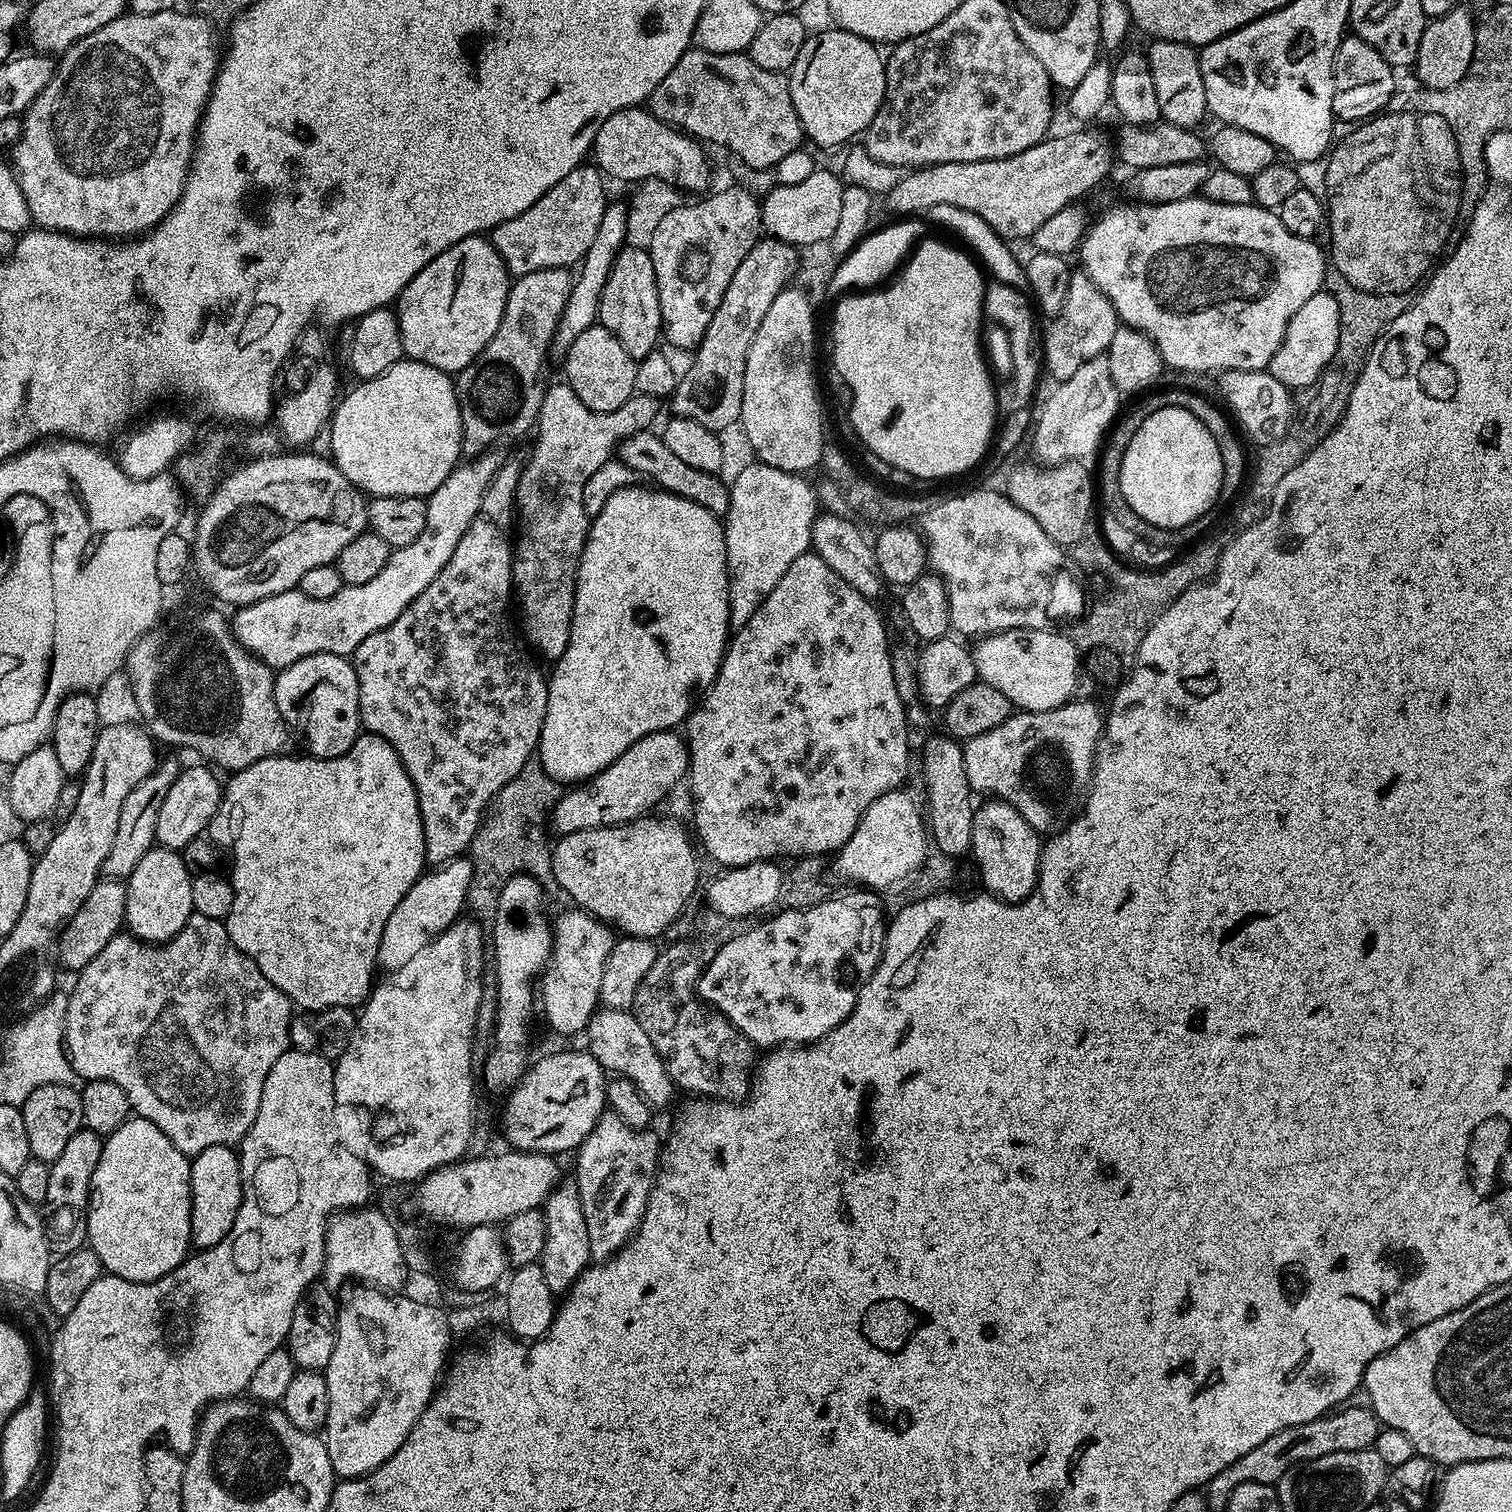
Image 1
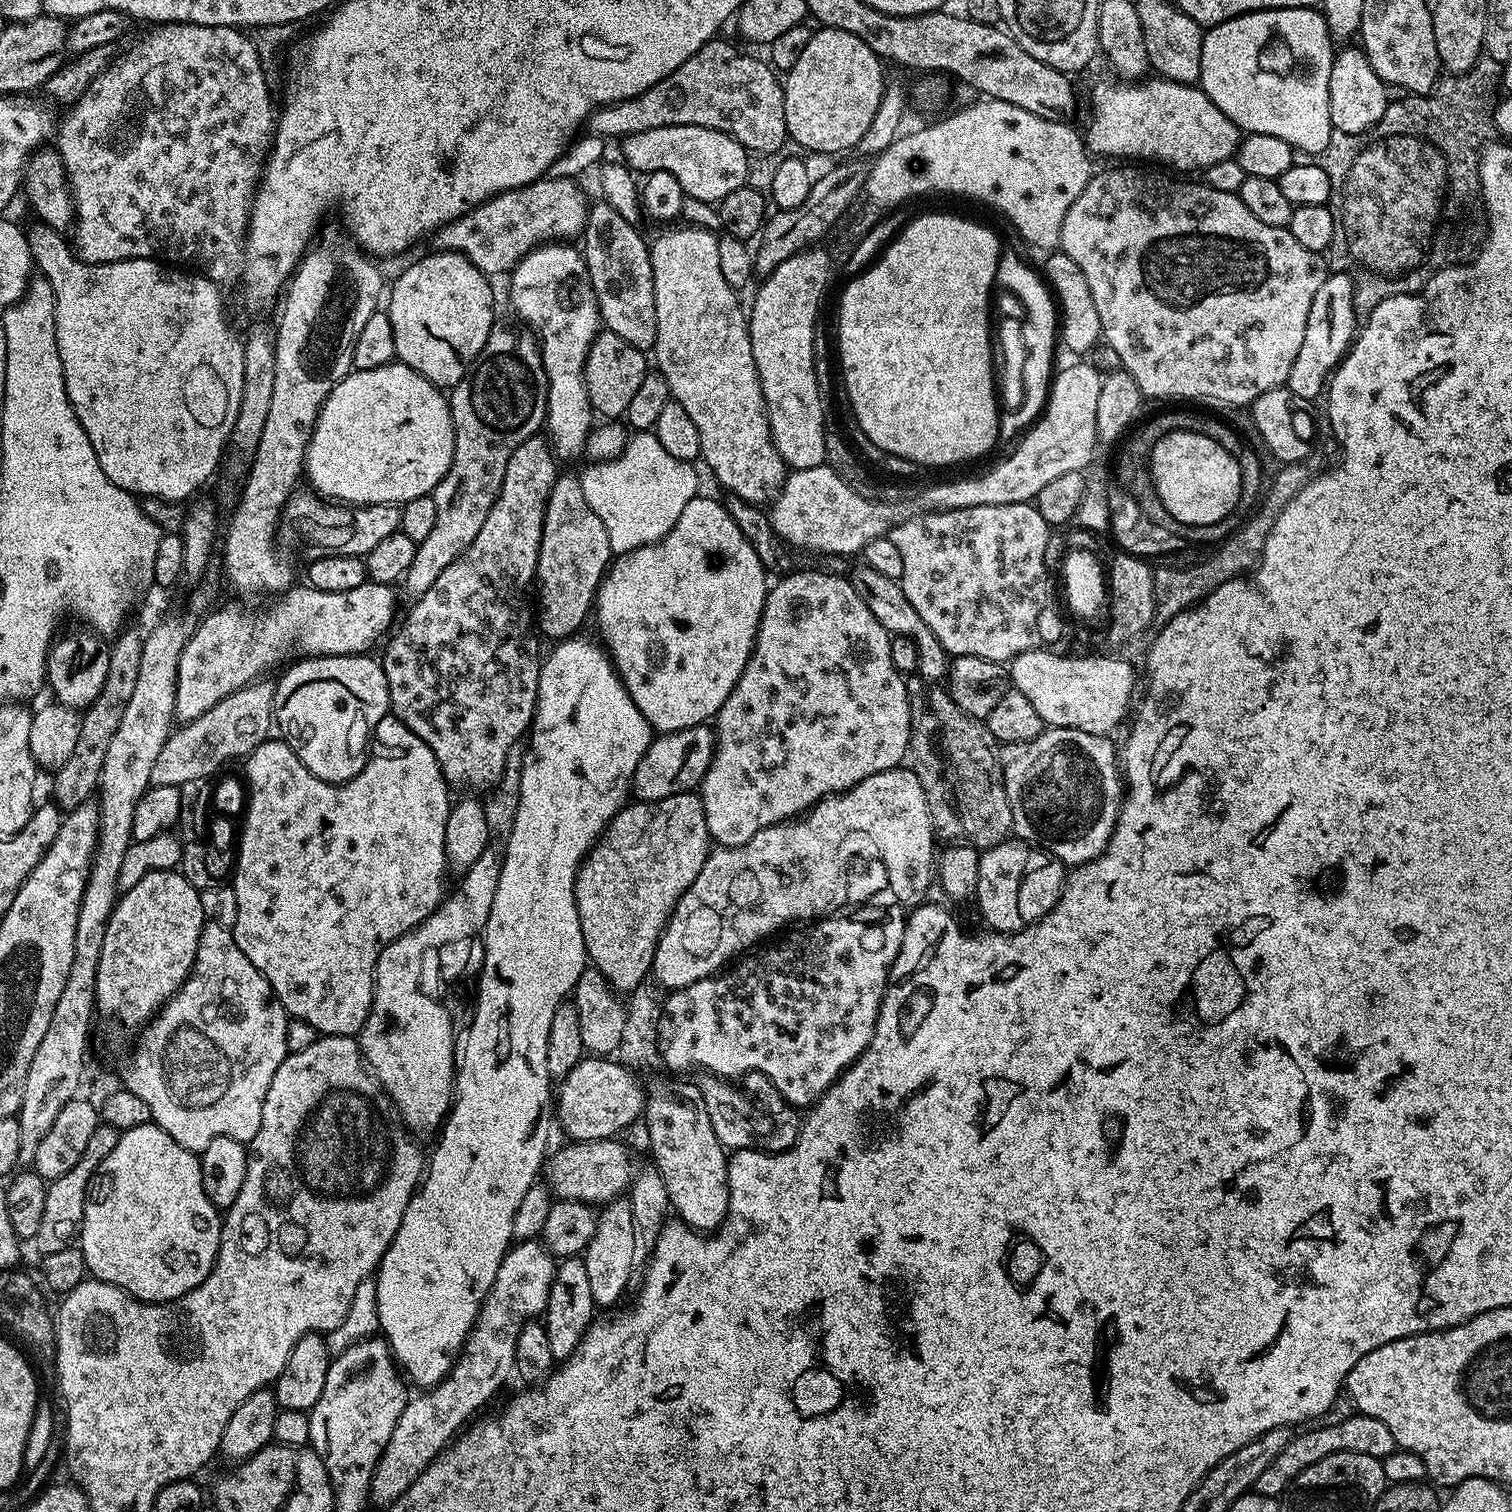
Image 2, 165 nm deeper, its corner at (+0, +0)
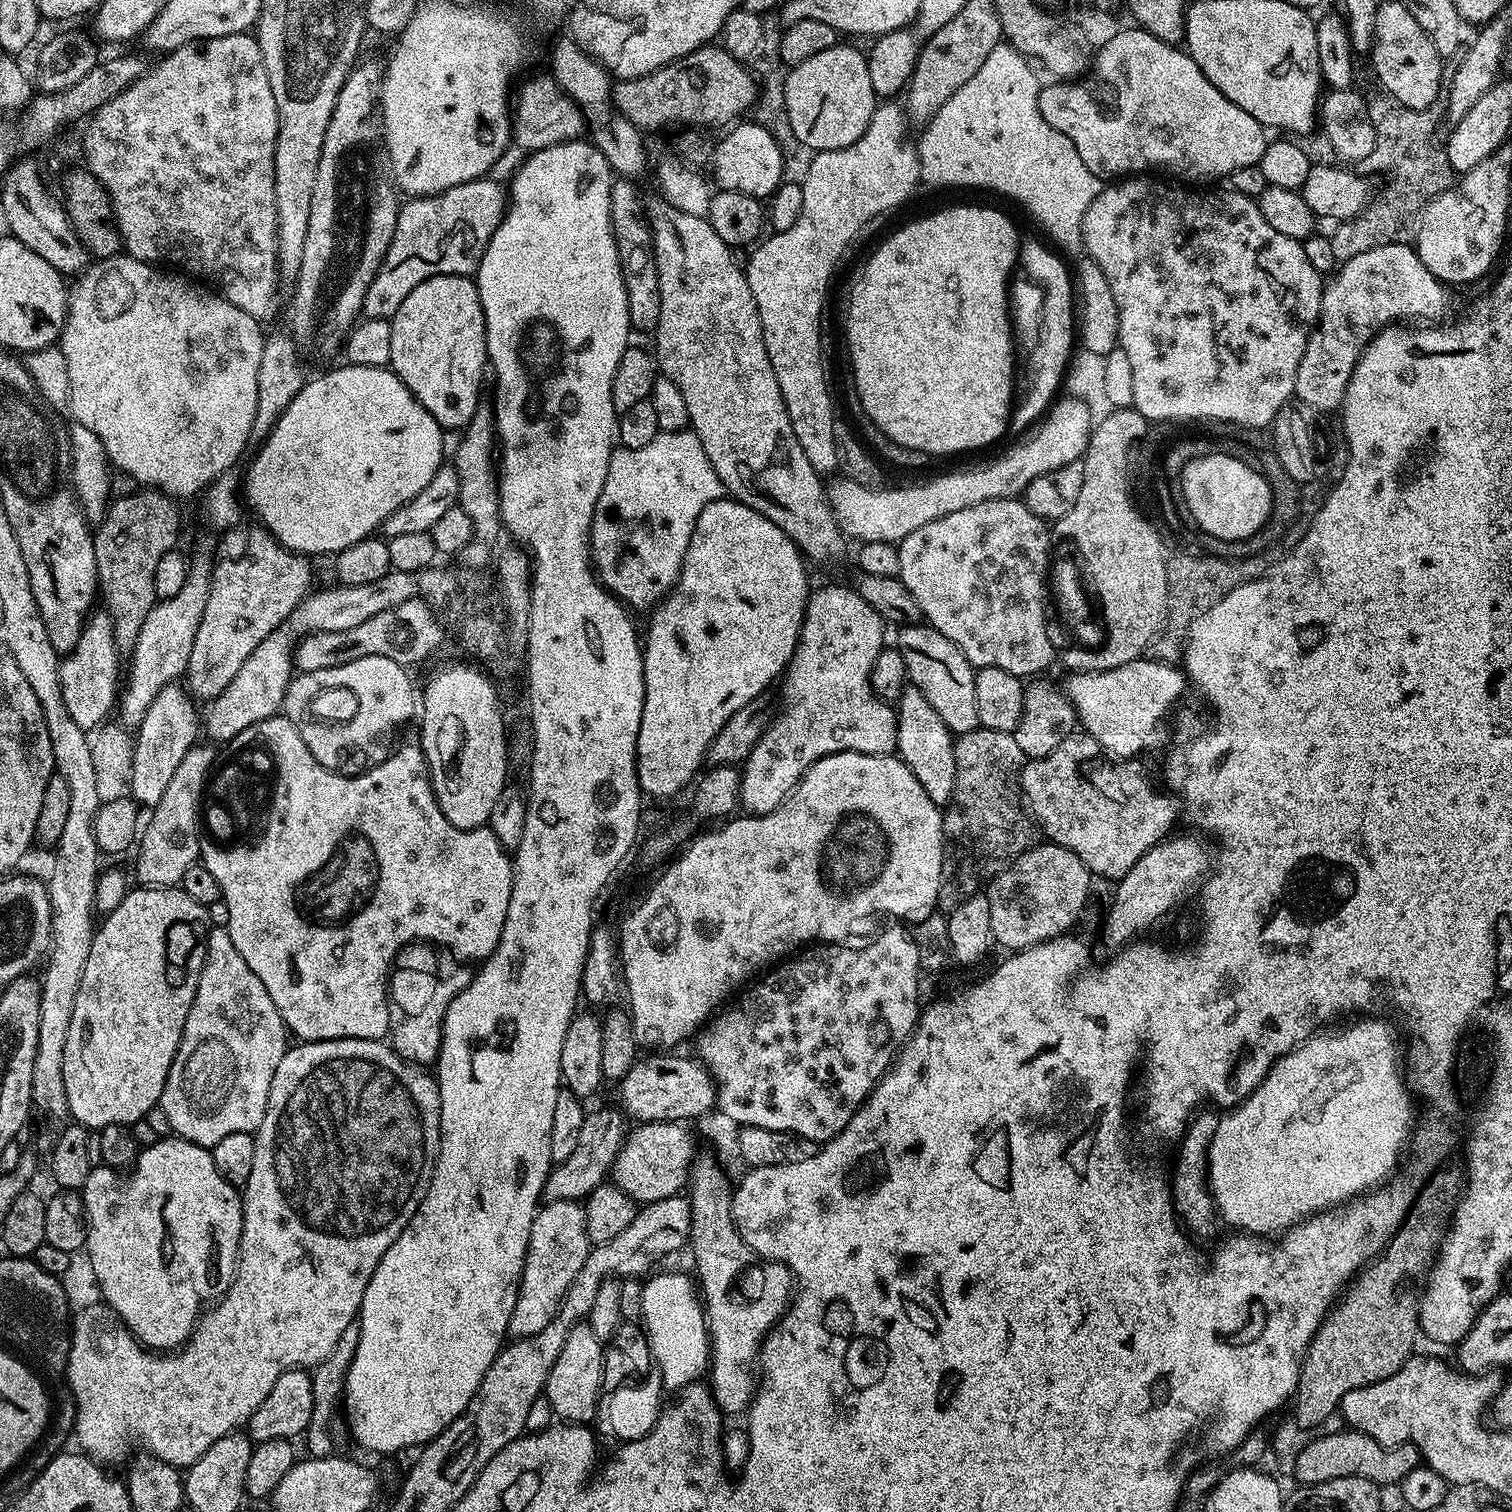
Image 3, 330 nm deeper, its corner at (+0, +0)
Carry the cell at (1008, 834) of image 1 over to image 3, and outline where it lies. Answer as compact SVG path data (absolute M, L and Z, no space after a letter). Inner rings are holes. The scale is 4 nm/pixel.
M1051 842L1026 849L1000 870L987 881L986 893L990 902L991 939L1008 948L1004 950L1029 948L1065 935L1079 918L1094 883L1092 873L1078 854Z

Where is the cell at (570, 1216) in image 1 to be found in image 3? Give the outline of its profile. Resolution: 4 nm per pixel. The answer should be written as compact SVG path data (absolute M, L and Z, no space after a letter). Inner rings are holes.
M586 1322L576 1324L570 1334L566 1334L562 1354L558 1354L558 1362L554 1362L554 1370L550 1370L543 1391L543 1395L548 1397L553 1413L561 1421L587 1425L592 1422L588 1420L595 1418L596 1403L600 1398L602 1400L604 1350L605 1345Z

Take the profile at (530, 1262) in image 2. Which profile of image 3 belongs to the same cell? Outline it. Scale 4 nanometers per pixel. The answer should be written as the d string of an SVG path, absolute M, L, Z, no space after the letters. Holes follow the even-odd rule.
M554 1200L539 1209L530 1226L530 1242L526 1250L526 1262L520 1279L518 1298L514 1302L514 1314L510 1314L508 1336L519 1338L546 1330L556 1317L560 1303L564 1301L570 1282L582 1270L590 1251L586 1234L586 1218L583 1203L574 1200Z

